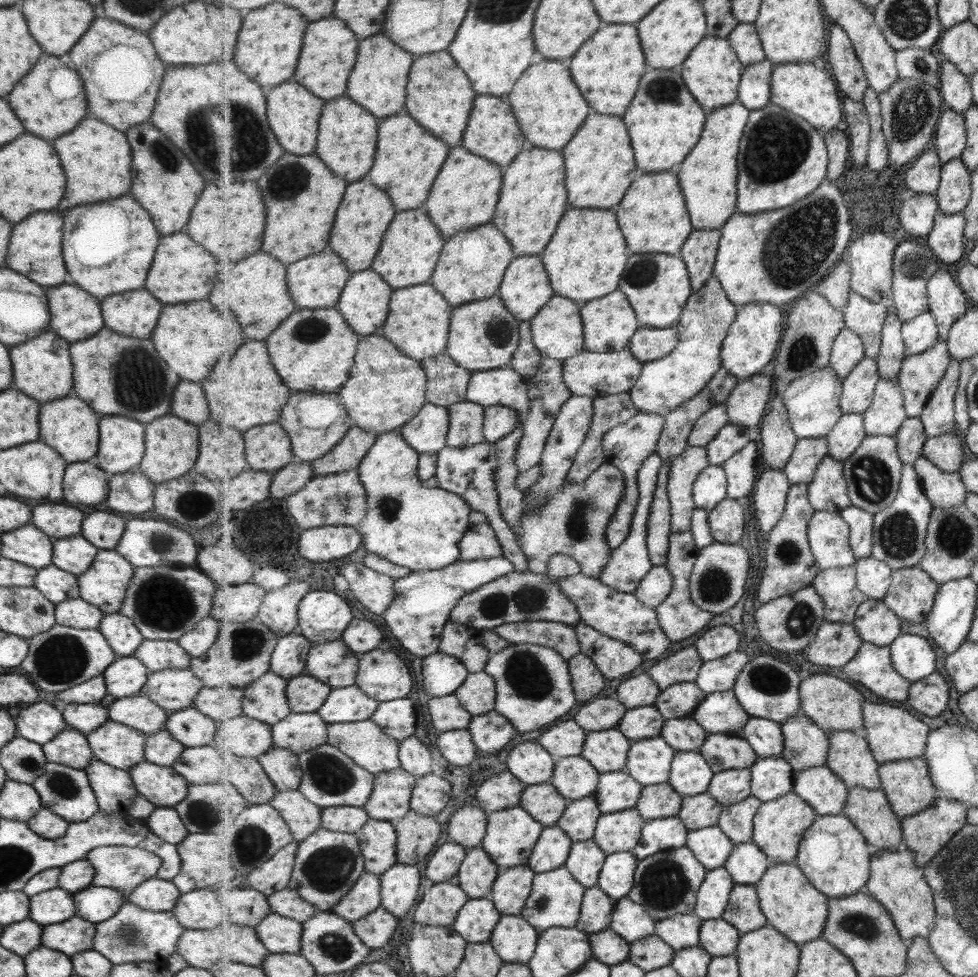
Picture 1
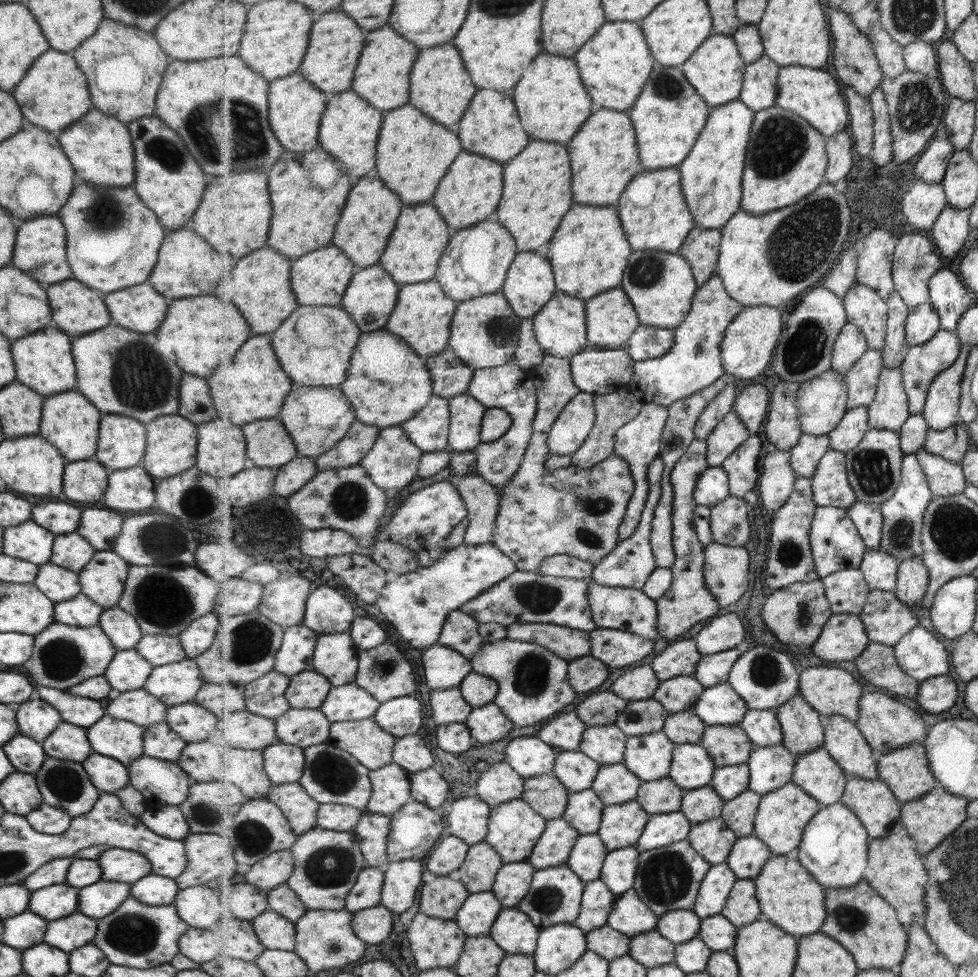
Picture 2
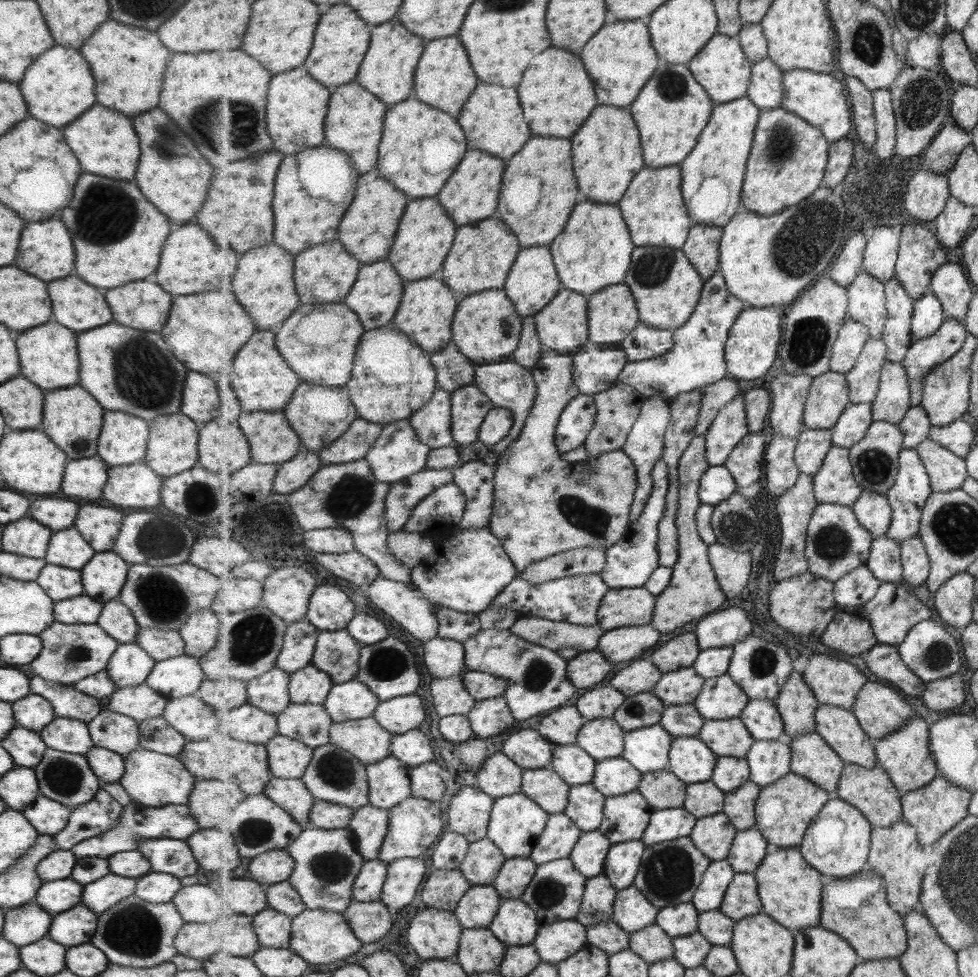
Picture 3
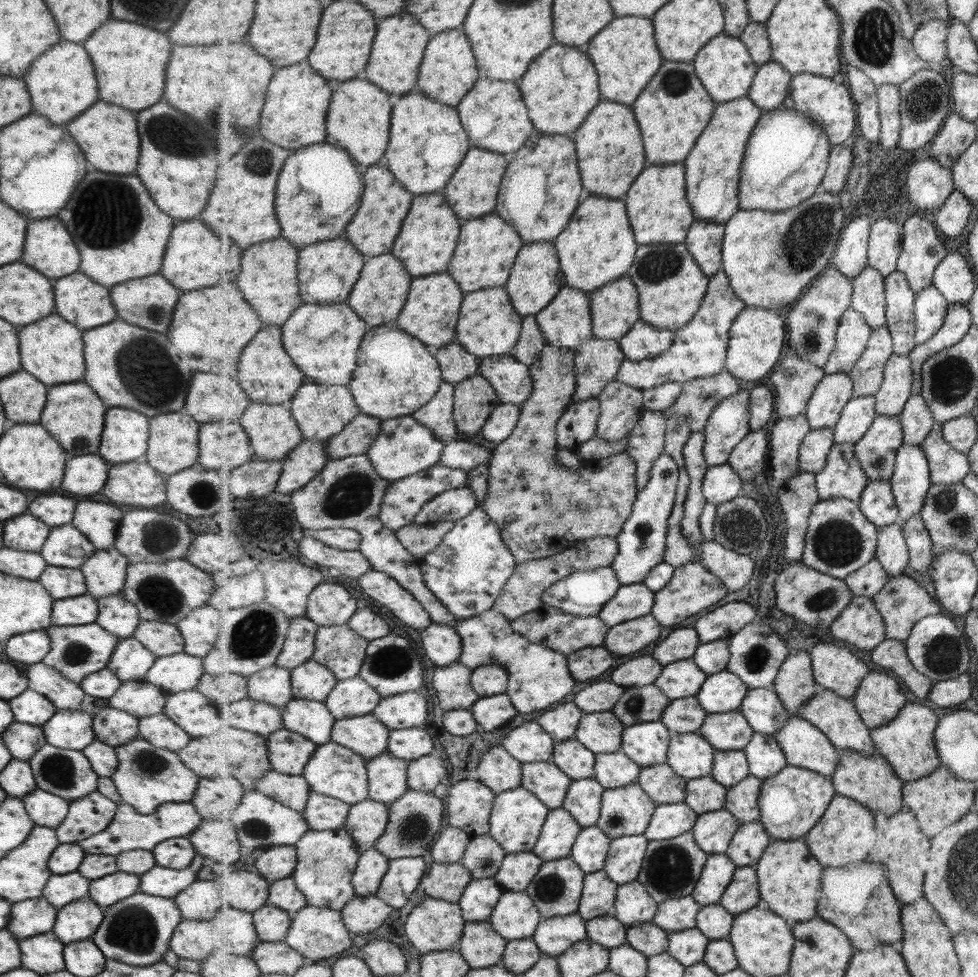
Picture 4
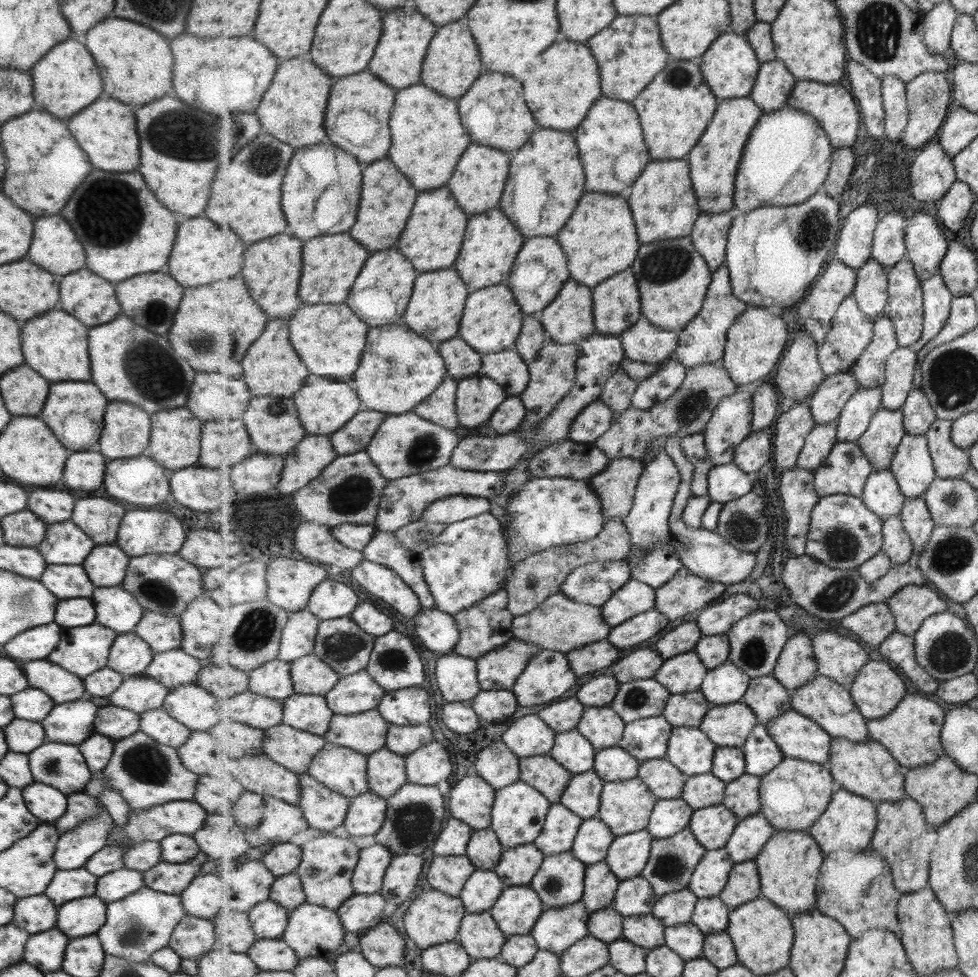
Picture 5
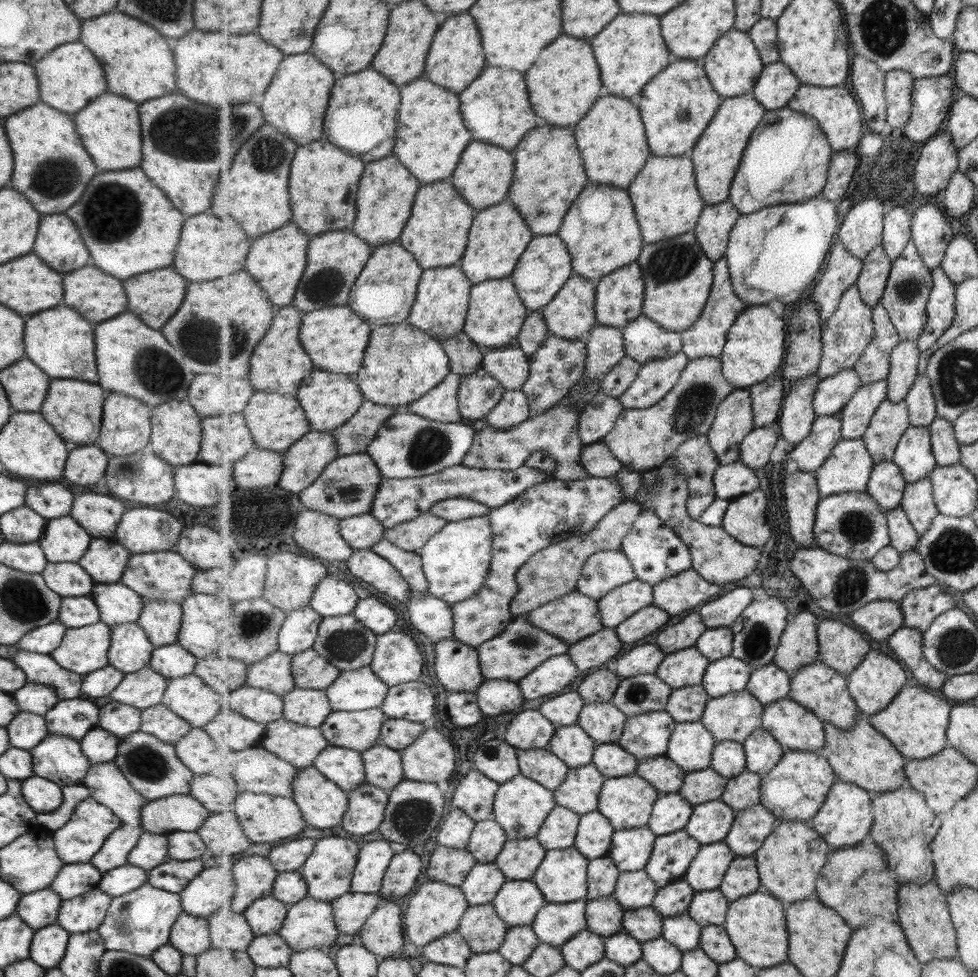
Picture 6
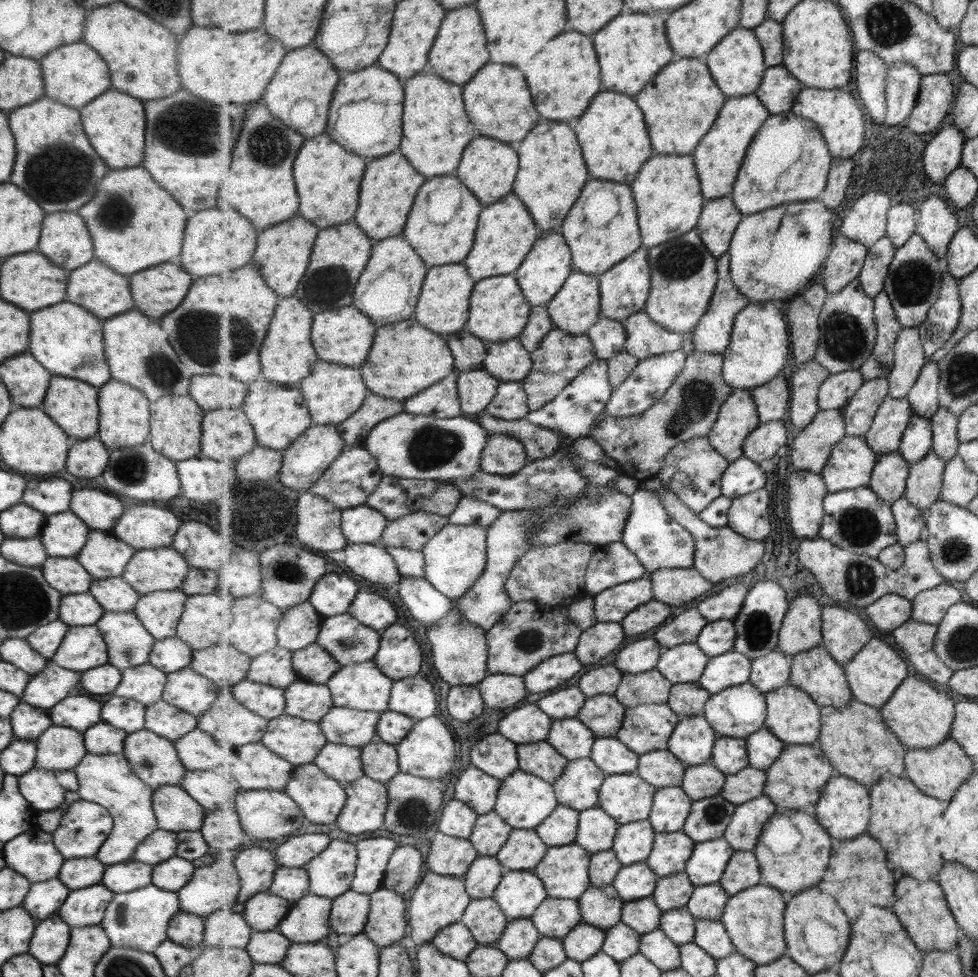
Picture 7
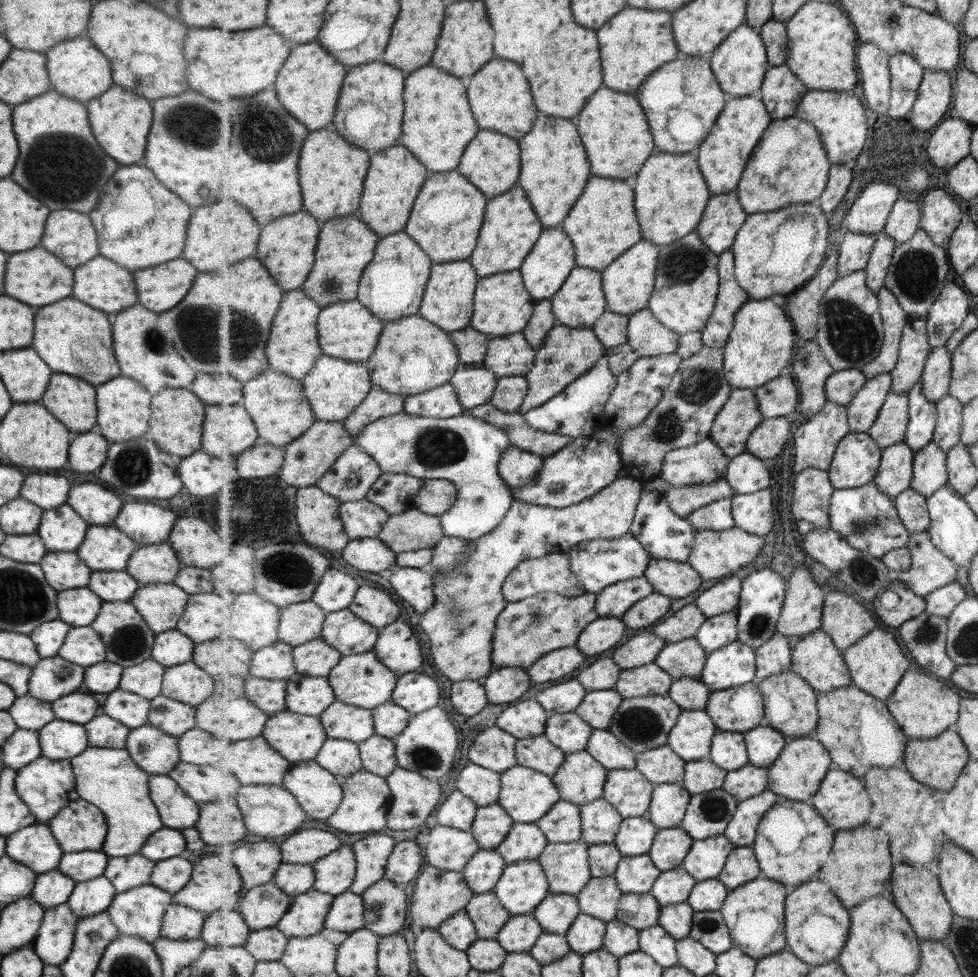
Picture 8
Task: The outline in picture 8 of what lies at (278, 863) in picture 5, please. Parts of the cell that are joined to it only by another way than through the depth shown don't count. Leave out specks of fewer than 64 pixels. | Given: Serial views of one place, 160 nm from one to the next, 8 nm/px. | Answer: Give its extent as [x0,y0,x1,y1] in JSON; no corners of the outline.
[281,830,341,864]

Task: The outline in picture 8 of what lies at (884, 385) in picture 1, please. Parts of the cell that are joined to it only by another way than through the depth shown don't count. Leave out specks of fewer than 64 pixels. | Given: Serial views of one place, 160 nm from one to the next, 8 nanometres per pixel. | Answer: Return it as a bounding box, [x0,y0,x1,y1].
[890,318,931,394]

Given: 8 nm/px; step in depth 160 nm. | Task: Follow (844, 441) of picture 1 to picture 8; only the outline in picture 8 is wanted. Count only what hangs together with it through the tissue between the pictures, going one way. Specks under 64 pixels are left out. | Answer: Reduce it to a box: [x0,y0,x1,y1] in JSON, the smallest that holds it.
[848,373,892,432]

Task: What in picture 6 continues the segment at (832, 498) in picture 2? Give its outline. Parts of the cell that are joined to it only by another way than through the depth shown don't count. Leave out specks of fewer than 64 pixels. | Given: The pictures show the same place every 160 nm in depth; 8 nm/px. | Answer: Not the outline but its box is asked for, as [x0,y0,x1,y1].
[813,438,875,498]

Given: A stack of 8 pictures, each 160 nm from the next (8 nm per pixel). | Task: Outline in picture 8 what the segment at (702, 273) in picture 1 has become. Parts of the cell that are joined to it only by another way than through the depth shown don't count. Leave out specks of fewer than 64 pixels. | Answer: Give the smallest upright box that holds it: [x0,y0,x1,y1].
[696,193,749,255]

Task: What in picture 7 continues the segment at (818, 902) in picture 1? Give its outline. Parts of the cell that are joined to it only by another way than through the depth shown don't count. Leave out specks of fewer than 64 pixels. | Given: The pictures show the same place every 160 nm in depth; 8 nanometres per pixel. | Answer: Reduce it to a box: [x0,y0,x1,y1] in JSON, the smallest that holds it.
[755,809,833,895]

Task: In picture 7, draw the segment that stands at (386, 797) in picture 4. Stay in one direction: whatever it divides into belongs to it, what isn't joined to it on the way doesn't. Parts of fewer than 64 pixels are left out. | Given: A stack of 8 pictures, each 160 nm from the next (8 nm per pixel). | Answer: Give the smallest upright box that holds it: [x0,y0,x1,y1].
[362,739,400,784]

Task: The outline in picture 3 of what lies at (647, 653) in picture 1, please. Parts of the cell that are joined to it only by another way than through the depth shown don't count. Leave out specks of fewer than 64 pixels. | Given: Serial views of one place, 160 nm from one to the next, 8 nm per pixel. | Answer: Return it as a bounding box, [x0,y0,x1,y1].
[598,588,658,631]

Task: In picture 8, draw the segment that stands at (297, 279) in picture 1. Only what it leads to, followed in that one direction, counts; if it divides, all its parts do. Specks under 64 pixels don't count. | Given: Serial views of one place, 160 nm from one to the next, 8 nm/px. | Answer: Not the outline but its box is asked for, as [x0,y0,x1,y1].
[302,216,381,309]

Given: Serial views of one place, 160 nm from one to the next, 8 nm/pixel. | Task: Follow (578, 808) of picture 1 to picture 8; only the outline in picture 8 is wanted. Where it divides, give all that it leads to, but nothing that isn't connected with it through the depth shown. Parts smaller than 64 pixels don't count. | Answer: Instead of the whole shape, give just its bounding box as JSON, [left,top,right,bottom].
[552,750,609,806]

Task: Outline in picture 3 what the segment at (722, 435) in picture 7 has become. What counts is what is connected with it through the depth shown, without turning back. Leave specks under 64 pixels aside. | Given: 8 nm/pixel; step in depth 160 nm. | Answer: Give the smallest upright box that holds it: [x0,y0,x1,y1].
[705,394,750,465]

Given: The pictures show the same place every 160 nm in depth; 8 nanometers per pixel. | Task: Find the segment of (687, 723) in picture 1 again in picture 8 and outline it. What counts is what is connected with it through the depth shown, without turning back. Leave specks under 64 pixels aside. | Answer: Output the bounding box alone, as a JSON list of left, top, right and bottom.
[670,678,712,710]

